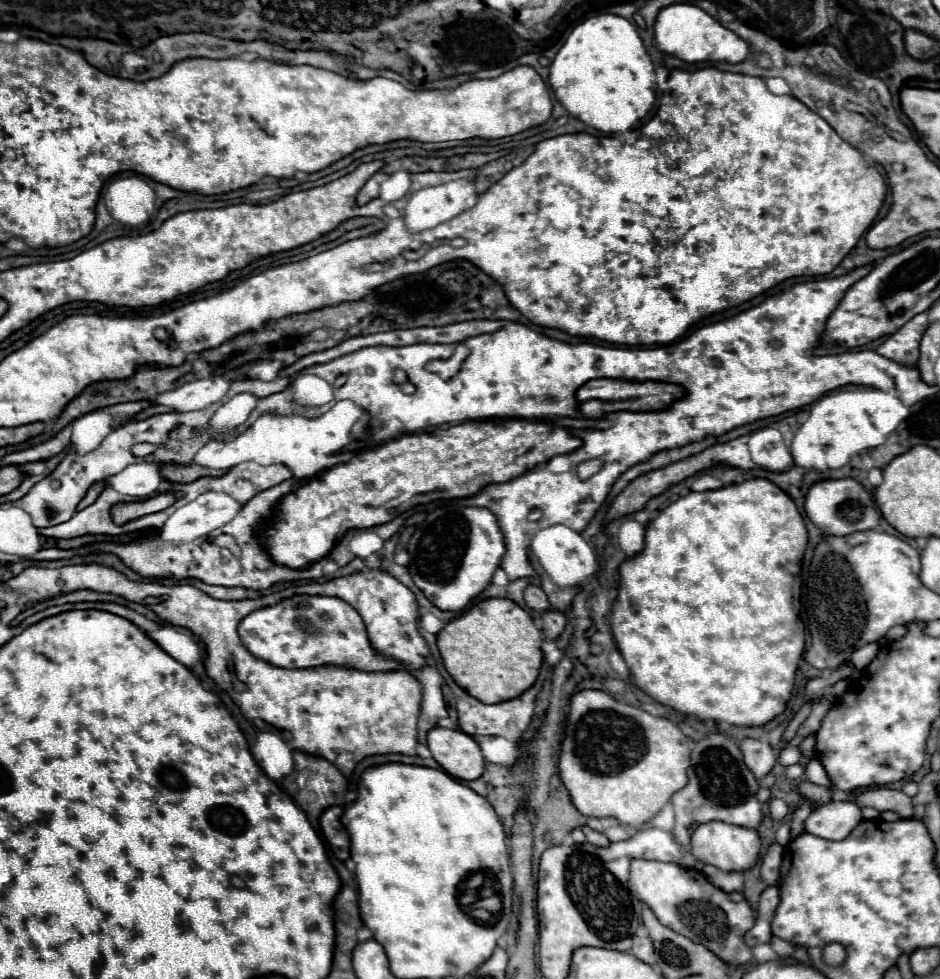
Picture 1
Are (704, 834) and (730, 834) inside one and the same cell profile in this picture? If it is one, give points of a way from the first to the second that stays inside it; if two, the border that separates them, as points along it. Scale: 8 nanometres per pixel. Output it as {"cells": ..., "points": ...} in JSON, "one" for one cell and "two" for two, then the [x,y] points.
{"cells":"one","points":[[704,835]]}

